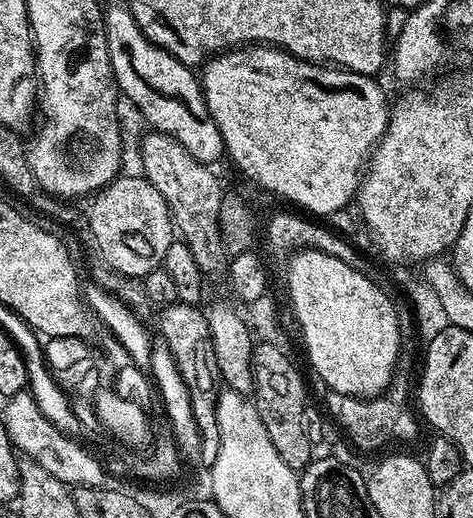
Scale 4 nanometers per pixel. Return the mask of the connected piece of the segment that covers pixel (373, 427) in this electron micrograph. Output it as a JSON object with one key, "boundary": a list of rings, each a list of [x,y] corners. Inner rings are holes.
{"boundary":[[[398,369],[390,378],[390,384],[386,386],[385,391],[380,395],[375,395],[373,399],[358,399],[354,395],[327,390],[322,403],[326,406],[327,413],[342,426],[343,433],[348,435],[358,448],[364,451],[374,451],[396,439],[408,441],[417,433],[419,420],[412,410],[411,400],[410,403],[406,400],[406,394],[409,391],[411,394],[412,391],[411,383],[412,379],[409,379],[402,369]],[[410,407],[412,412],[410,412]]]}

